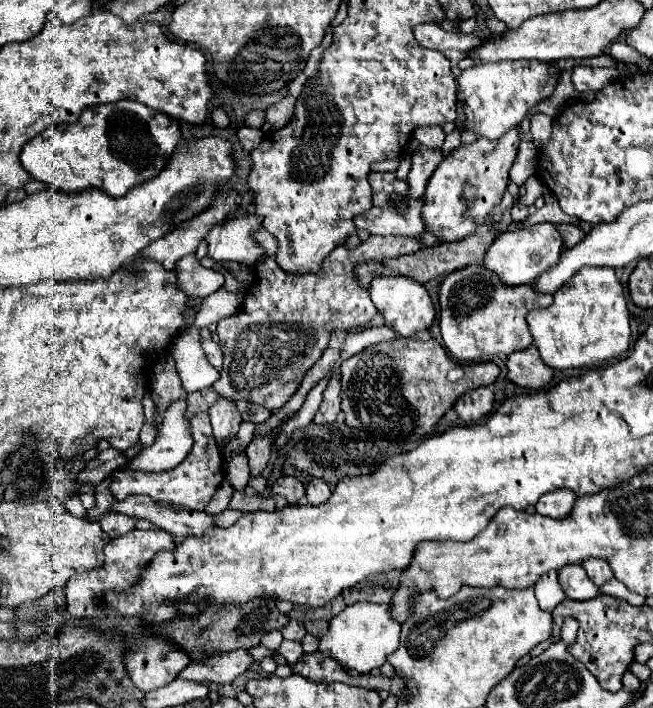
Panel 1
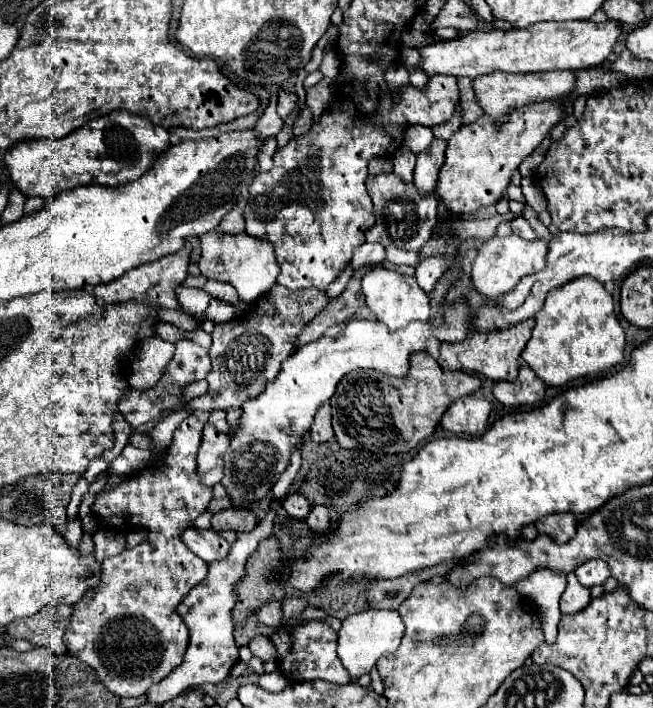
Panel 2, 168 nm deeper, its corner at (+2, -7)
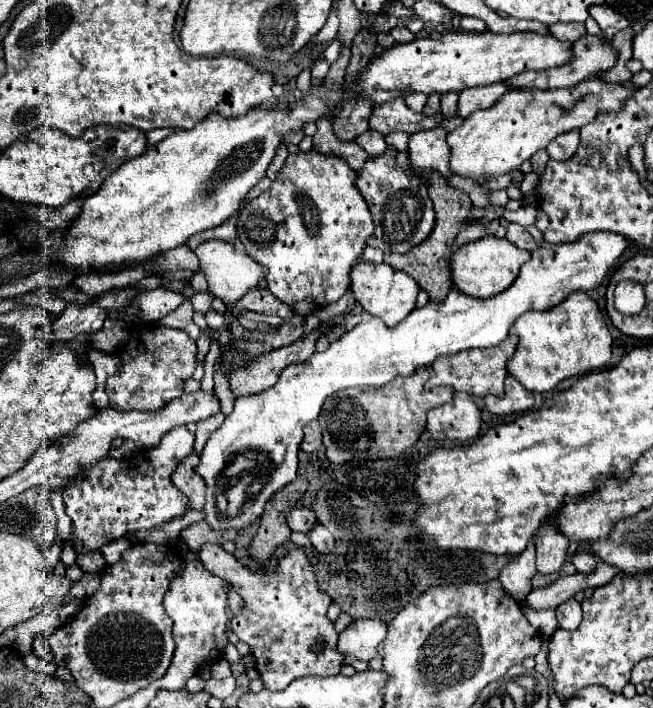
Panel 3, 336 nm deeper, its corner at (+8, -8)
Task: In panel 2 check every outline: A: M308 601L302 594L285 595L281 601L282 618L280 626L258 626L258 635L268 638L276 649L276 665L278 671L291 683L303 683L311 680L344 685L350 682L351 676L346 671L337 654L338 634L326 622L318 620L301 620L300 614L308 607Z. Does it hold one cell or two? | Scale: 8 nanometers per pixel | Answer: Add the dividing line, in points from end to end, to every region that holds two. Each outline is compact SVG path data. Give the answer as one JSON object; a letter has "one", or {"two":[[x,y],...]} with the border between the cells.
{"A":"one"}

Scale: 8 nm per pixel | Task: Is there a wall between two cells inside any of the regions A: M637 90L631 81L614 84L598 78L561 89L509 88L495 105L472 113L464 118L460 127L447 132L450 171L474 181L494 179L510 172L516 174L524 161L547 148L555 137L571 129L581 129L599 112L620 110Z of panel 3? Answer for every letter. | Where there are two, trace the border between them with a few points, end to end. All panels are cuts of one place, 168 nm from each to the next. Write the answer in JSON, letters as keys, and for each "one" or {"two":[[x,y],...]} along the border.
{"A":"one"}

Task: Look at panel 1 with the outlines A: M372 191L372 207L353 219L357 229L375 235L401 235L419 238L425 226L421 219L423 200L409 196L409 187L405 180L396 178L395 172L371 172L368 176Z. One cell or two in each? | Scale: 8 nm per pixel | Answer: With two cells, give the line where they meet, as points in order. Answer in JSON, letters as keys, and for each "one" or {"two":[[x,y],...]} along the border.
{"A":"one"}

